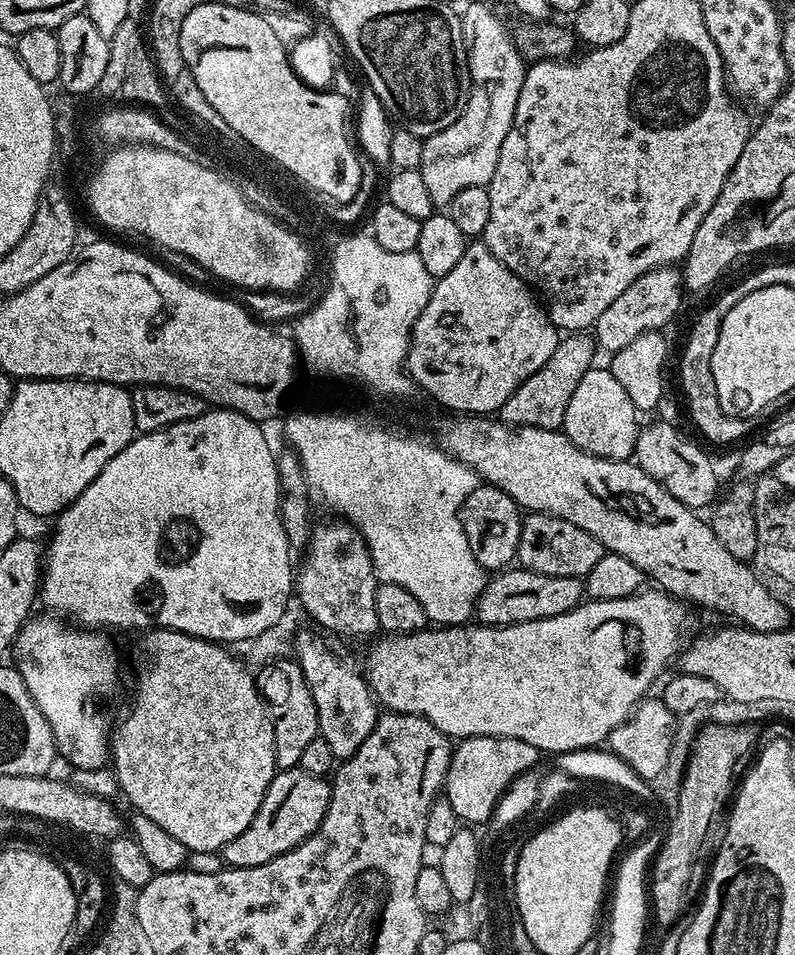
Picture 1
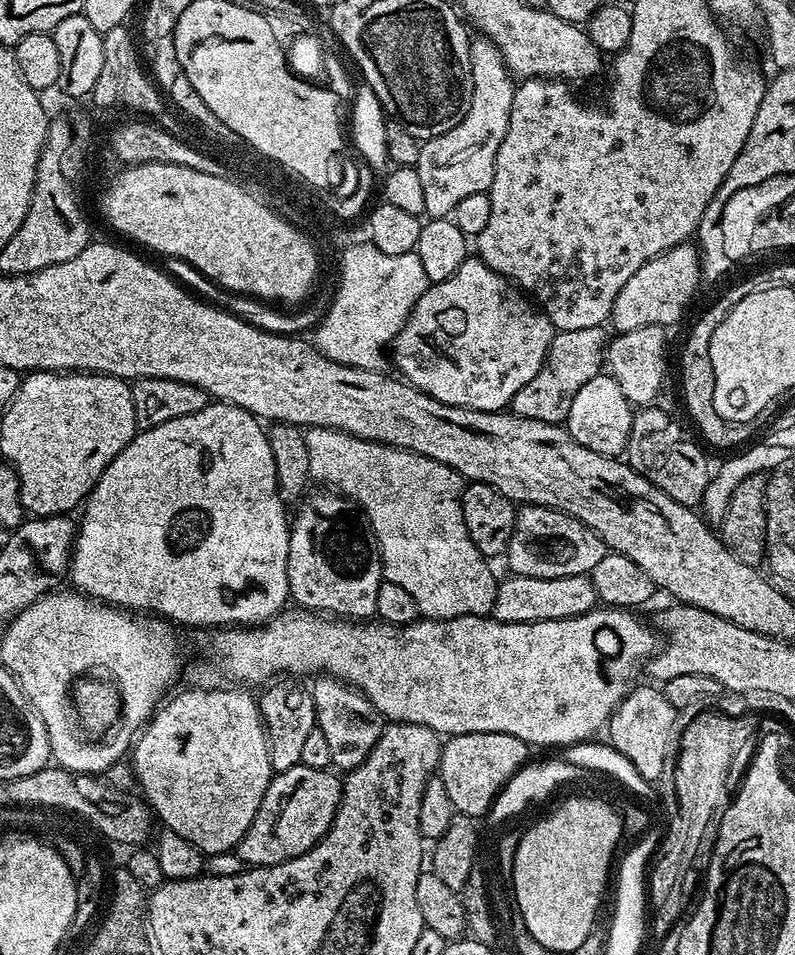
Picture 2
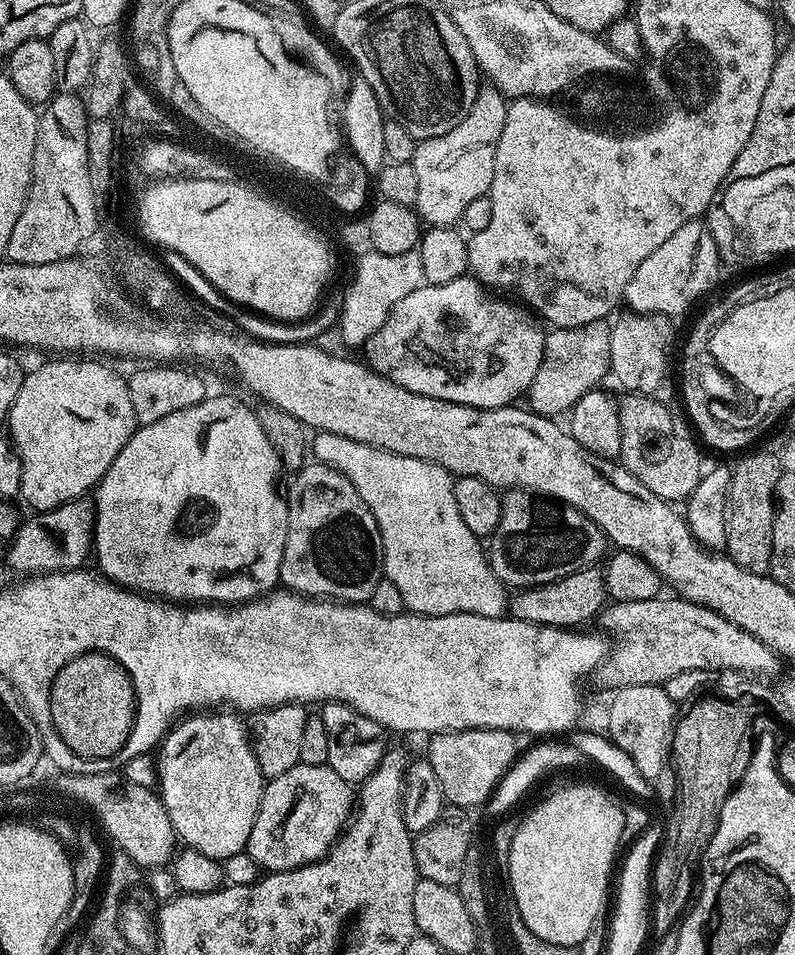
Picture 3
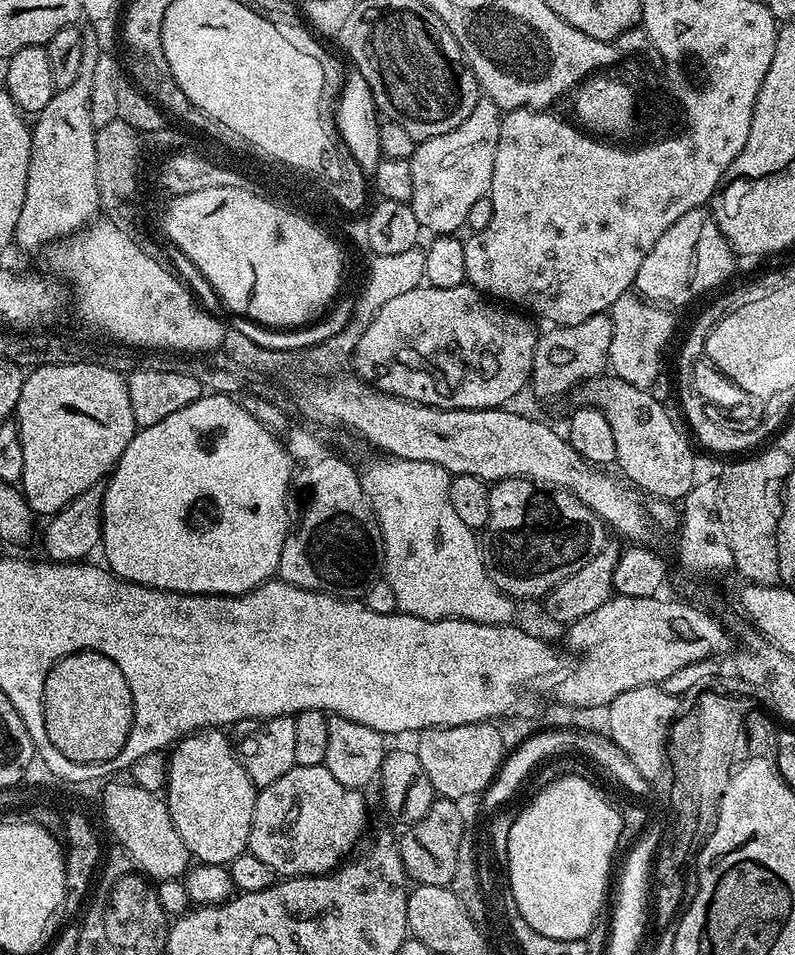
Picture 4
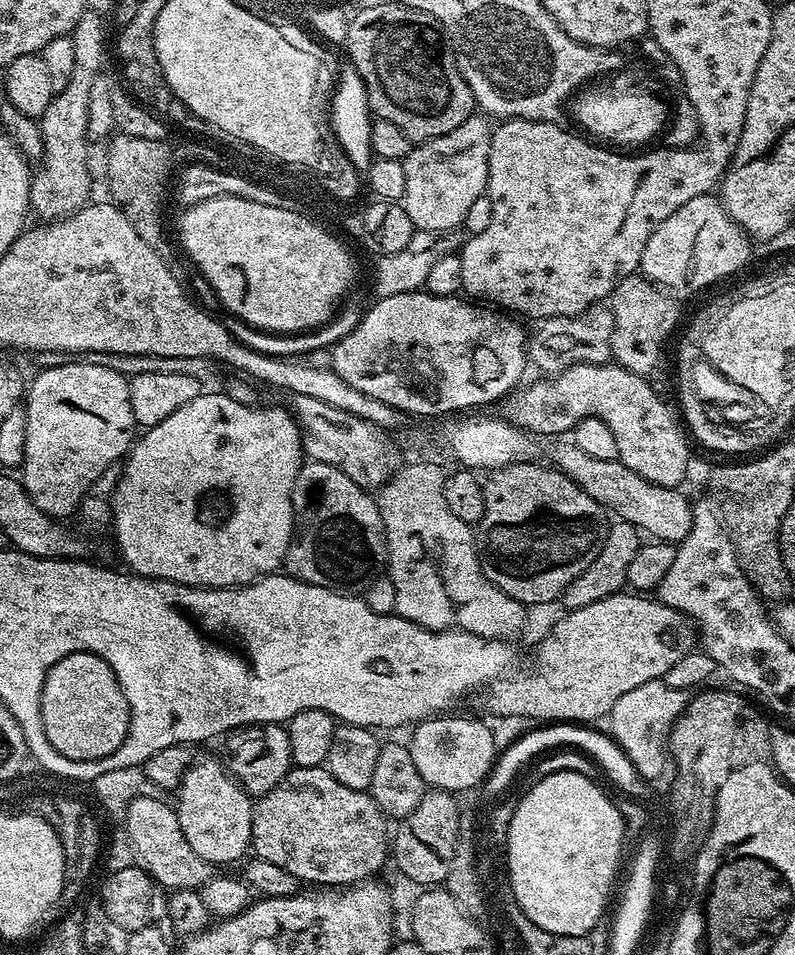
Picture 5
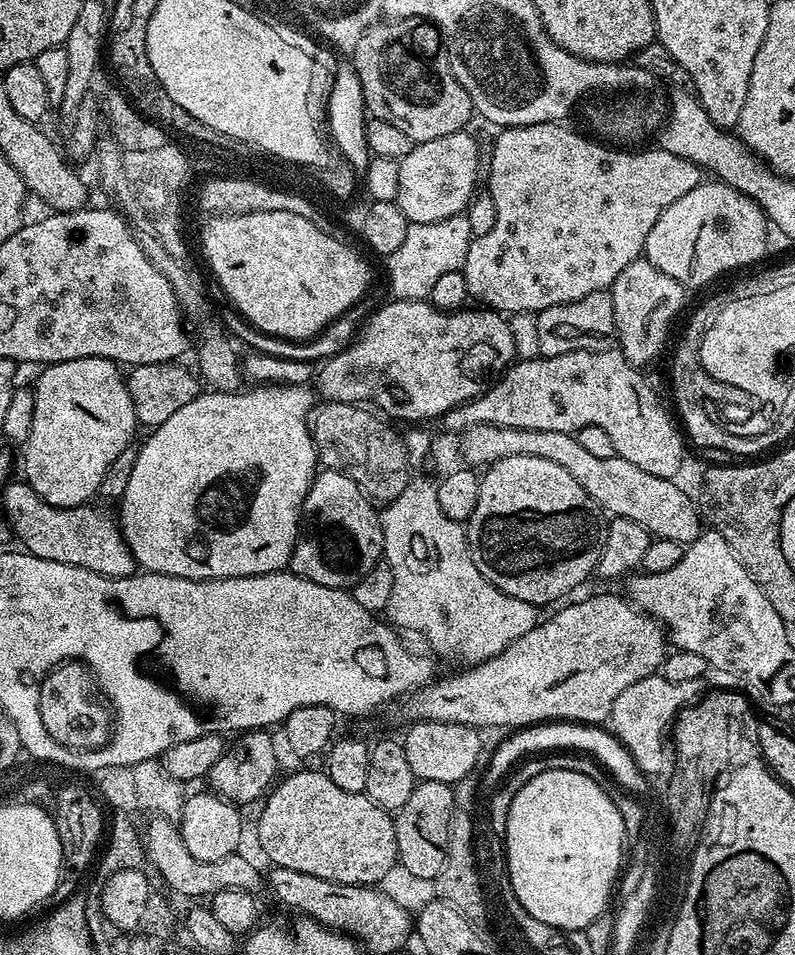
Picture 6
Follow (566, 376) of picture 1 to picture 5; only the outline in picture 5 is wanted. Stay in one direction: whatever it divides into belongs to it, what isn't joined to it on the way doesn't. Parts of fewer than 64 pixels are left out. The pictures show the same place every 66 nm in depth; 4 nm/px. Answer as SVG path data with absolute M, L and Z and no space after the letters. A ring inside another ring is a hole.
M592 305L582 314L555 316L539 321L528 336L528 360L540 374L555 374L575 364L607 364L612 360L614 318L611 307Z

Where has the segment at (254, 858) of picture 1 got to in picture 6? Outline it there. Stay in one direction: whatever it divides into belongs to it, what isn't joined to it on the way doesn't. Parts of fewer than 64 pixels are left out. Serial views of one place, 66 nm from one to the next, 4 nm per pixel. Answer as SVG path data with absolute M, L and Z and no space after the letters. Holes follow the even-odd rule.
M324 770L292 772L282 780L267 793L260 821L256 824L256 836L260 839L261 850L268 855L269 865L286 870L302 870L302 874L314 874L314 878L335 884L365 886L379 885L379 880L386 879L391 874L392 867L397 867L396 821L391 811L373 802L363 792L338 790L338 786L330 782L327 771Z

